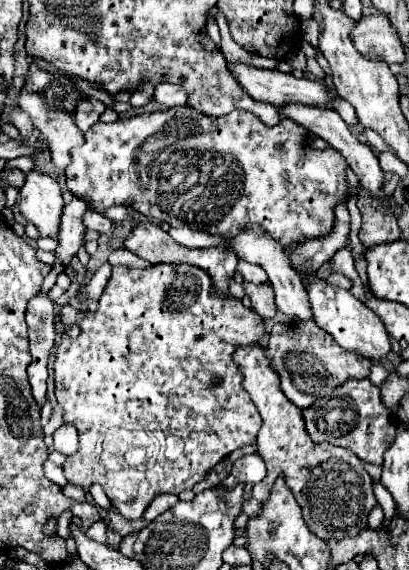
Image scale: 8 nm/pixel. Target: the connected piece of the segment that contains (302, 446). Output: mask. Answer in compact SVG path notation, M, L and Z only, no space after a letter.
M260 344L240 346L234 352L234 362L244 376L244 388L252 396L260 416L262 428L258 432L258 454L264 458L268 474L266 478L254 486L252 496L262 502L266 500L266 492L272 488L274 480L280 472L286 474L286 484L292 490L296 502L304 512L304 520L308 528L322 540L356 536L366 528L366 518L370 508L376 506L376 498L372 492L372 478L364 470L364 462L356 458L352 450L332 446L328 442L316 444L308 436L304 428L302 410L292 404L282 388L280 376L272 368L268 350Z

